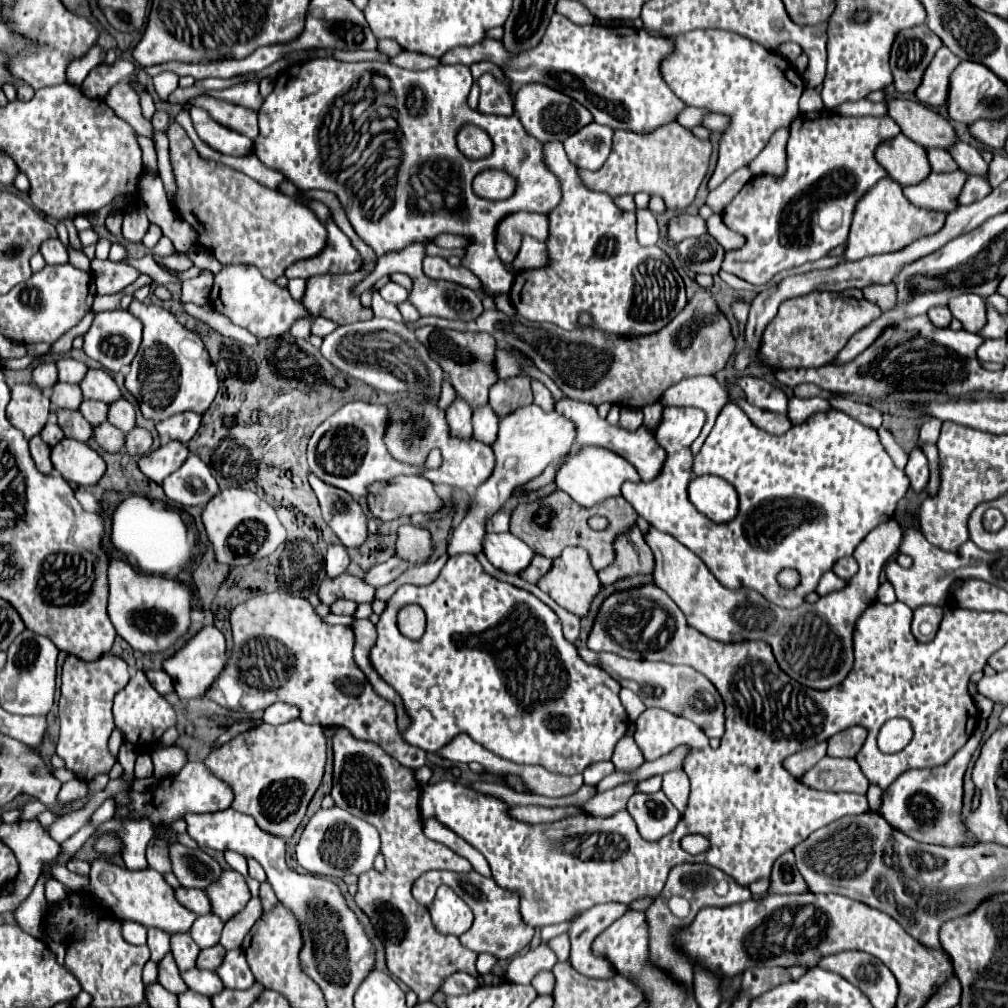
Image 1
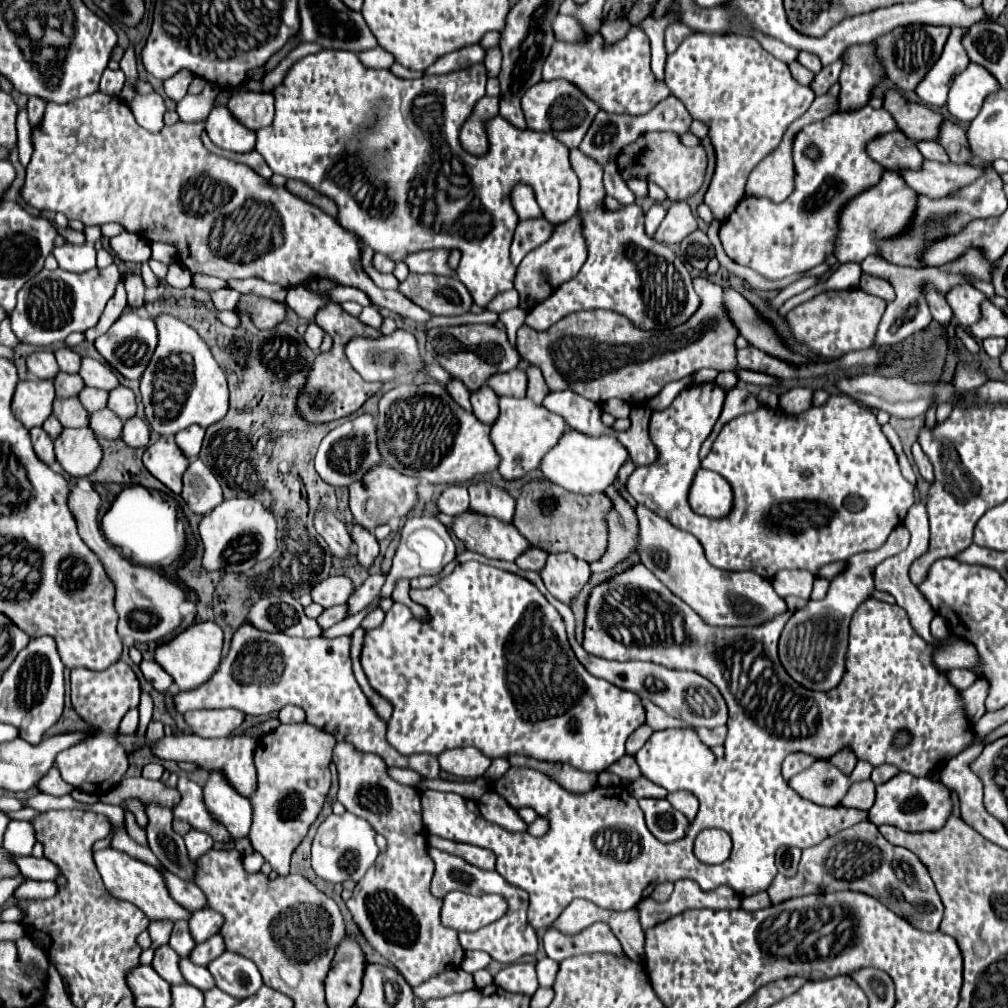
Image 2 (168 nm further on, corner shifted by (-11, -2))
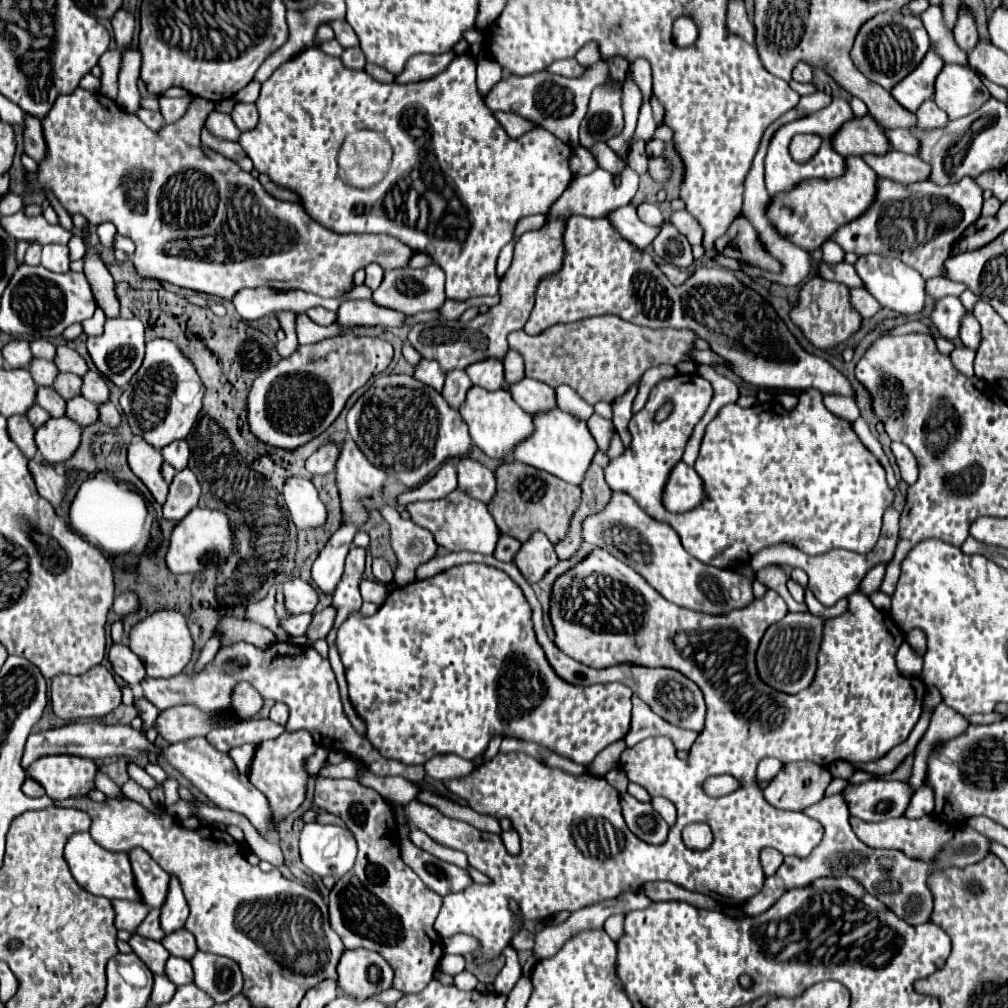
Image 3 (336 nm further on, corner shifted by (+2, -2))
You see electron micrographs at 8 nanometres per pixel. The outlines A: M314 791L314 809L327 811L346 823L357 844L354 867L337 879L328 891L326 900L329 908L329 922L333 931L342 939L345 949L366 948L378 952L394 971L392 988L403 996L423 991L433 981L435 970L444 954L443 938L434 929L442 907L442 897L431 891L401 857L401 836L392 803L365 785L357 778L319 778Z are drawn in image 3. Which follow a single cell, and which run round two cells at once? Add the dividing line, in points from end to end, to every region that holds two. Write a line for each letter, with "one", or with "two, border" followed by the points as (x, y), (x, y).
A: one

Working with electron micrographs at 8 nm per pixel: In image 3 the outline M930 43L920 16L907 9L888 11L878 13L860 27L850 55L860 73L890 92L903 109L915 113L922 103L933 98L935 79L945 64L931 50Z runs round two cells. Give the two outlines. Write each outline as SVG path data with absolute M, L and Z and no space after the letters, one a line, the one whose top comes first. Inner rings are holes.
M907 9L878 13L860 27L851 48L851 58L860 73L888 92L918 67L930 48L930 38L920 16Z
M929 50L918 67L890 90L892 98L906 111L915 113L922 103L933 98L935 79L944 64L934 50Z

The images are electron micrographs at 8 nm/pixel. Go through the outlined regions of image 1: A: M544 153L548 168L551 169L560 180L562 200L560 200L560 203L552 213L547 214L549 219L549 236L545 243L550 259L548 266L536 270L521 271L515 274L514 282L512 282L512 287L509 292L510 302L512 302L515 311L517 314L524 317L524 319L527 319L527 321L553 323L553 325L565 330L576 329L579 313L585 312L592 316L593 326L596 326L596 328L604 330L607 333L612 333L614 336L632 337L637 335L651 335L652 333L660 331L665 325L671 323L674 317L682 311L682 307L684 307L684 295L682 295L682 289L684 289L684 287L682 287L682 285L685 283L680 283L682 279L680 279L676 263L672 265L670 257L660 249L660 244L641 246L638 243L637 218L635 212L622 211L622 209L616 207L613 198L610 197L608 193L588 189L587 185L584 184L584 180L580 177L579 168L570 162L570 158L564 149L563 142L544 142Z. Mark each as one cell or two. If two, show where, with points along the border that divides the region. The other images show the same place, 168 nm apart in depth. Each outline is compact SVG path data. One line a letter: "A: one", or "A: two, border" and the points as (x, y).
A: one

